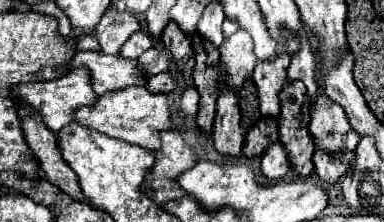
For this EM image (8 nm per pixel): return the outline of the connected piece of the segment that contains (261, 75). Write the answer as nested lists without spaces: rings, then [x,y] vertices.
[[[280,55],[274,61],[258,63],[252,75],[252,81],[258,89],[260,99],[260,113],[262,115],[280,115],[280,91],[286,83],[286,71],[288,71],[288,55]]]

